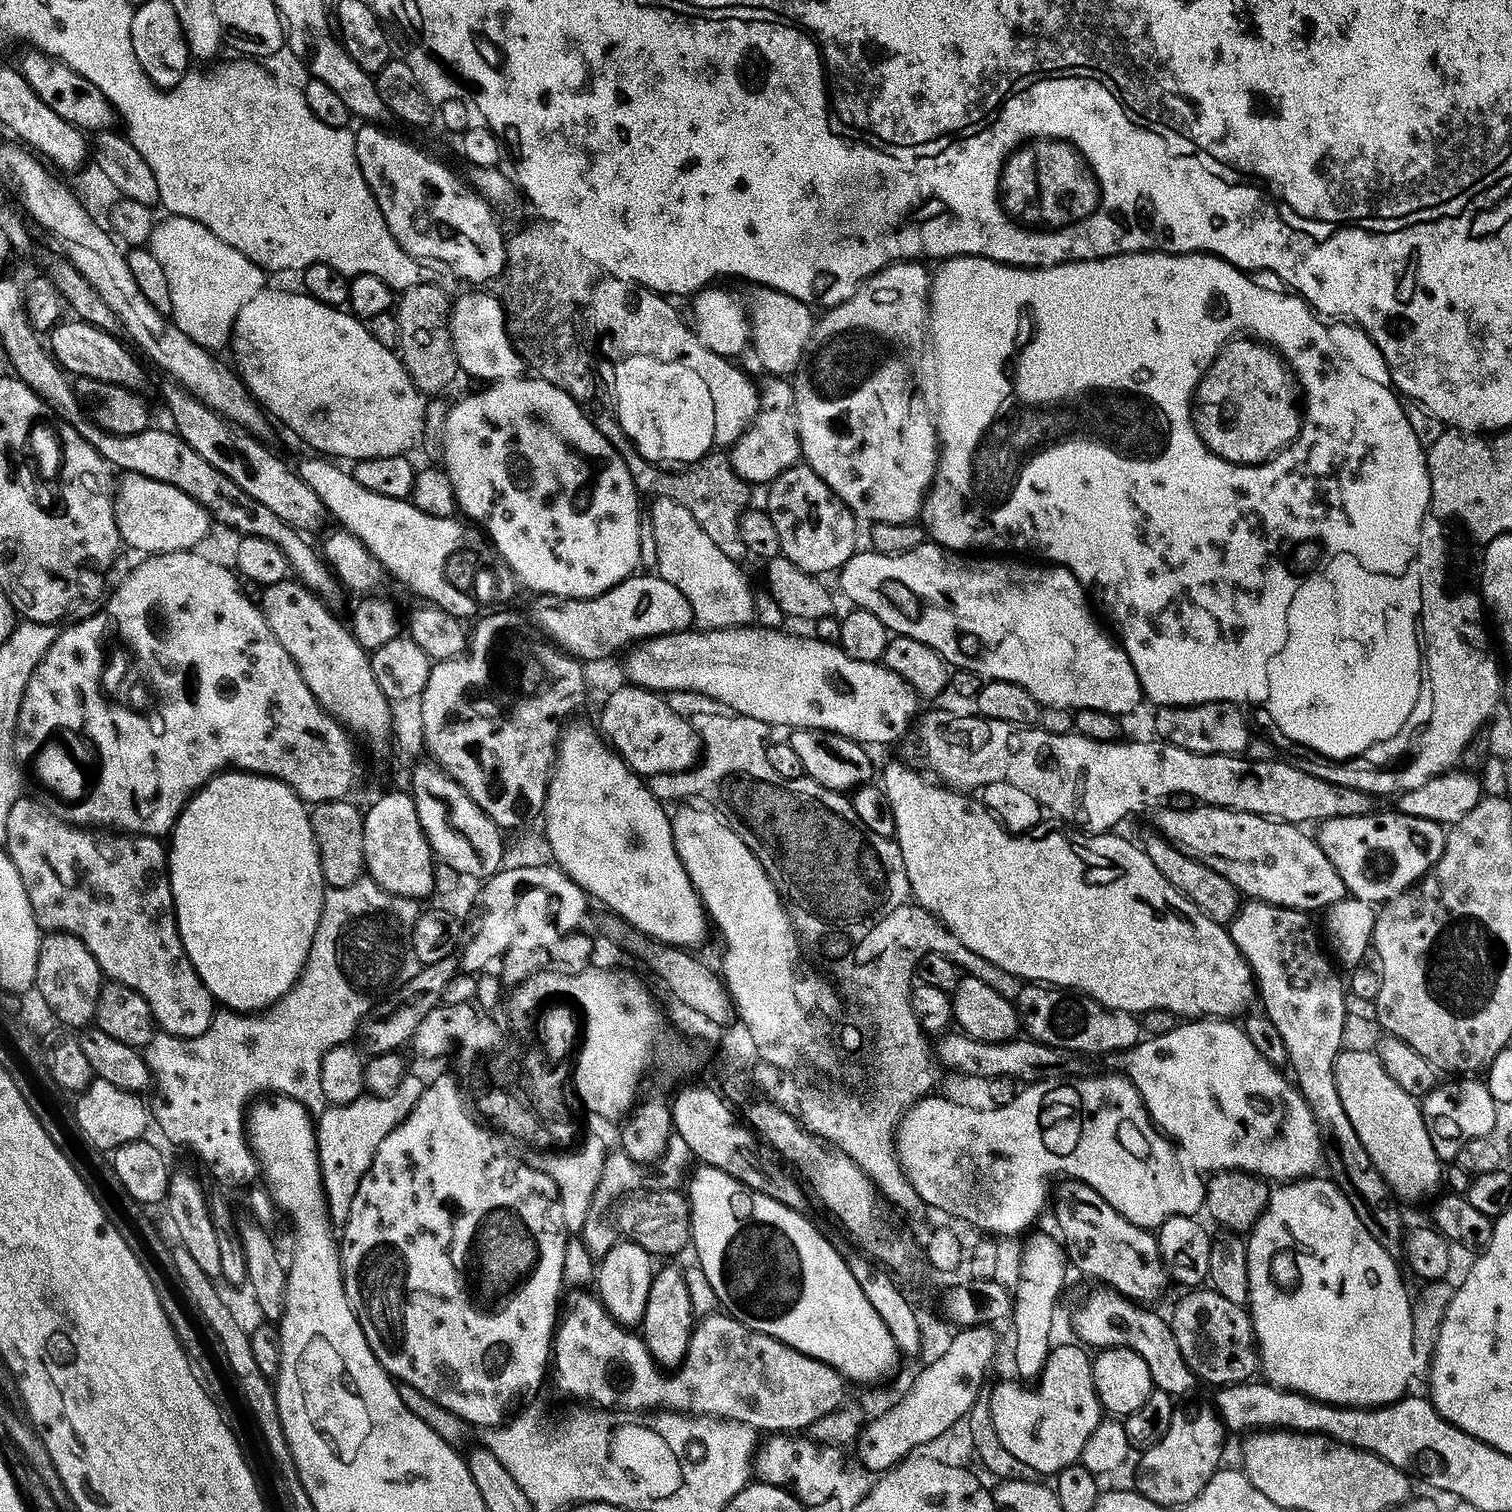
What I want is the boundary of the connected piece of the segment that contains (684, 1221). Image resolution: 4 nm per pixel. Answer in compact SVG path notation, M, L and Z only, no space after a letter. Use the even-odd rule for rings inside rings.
M655 1191L622 1198L614 1210L614 1222L625 1239L642 1246L654 1258L676 1256L691 1245L691 1208L687 1197L683 1193L678 1194L679 1191Z

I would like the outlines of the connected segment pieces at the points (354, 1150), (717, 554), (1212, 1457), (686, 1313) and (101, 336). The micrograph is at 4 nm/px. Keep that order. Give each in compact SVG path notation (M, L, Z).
M410 1074L389 1096L366 1094L358 1102L346 1106L328 1106L319 1113L316 1126L316 1141L320 1155L320 1173L324 1183L324 1193L328 1199L328 1215L333 1225L343 1226L348 1223L350 1210L354 1206L354 1194L362 1178L370 1170L378 1154L378 1146L390 1138L392 1131L405 1120L418 1106L424 1094L426 1084L416 1074Z
M657 497L651 504L652 517L650 523L655 534L656 544L656 570L664 581L681 590L687 601L691 604L692 618L695 627L699 631L718 632L728 628L746 628L757 623L756 597L757 593L752 592L752 584L748 576L743 572L741 565L735 560L726 558L726 554L718 549L710 539L710 534L699 526L690 510L673 502L670 498Z
M1177 1407L1174 1422L1166 1430L1166 1438L1158 1442L1140 1459L1140 1485L1138 1491L1150 1502L1165 1510L1182 1510L1190 1502L1197 1500L1206 1486L1221 1471L1224 1460L1224 1436L1226 1429L1215 1407Z
M664 1268L655 1273L650 1286L650 1302L646 1302L646 1314L642 1325L644 1344L657 1364L664 1370L675 1370L688 1356L692 1334L696 1330L698 1317L692 1309L690 1290L687 1289L685 1269Z
M61 322L50 333L50 339L52 339L50 351L64 372L76 378L97 380L107 384L117 384L123 388L140 390L144 384L144 368L128 353L129 345L123 339L98 330L93 324L75 323Z

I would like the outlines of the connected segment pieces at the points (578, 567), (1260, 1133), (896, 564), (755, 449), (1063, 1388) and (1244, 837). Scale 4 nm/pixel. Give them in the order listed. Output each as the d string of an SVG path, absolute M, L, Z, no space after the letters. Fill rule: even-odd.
M521 378L519 380L497 380L489 383L485 392L476 392L465 398L461 404L452 408L448 421L444 424L444 461L442 467L447 472L454 486L456 503L459 511L473 525L479 526L486 533L493 549L500 551L499 559L510 566L521 585L536 592L537 597L557 596L563 600L589 600L598 598L614 586L626 582L631 576L641 571L642 538L640 537L641 493L636 491L636 483L622 457L614 446L596 428L593 417L583 412L581 401L570 398L558 386L550 386L544 380Z
M1205 1018L1203 1020L1189 1021L1180 1024L1174 1031L1162 1037L1149 1037L1137 1044L1128 1053L1130 1066L1140 1072L1148 1072L1148 1080L1164 1094L1145 1095L1145 1107L1152 1116L1153 1123L1169 1139L1172 1139L1177 1147L1183 1152L1183 1155L1190 1158L1191 1164L1197 1171L1206 1174L1219 1174L1224 1171L1248 1172L1253 1176L1259 1176L1260 1179L1266 1179L1270 1182L1296 1182L1303 1178L1313 1177L1321 1162L1322 1156L1325 1157L1324 1140L1320 1126L1313 1116L1312 1108L1308 1100L1301 1094L1299 1087L1289 1082L1279 1073L1281 1072L1275 1065L1272 1065L1257 1047L1254 1046L1249 1036L1246 1035L1241 1025L1224 1018Z
M925 542L913 552L901 552L899 556L886 556L882 552L875 550L861 551L852 557L849 564L845 564L838 573L840 588L844 591L846 599L852 603L859 611L869 612L877 616L879 620L887 626L889 633L906 638L914 638L914 642L922 642L922 646L930 646L944 659L953 669L962 672L973 672L978 674L986 682L1000 681L1002 683L1012 683L1026 690L1032 695L1037 703L1044 708L1065 708L1069 710L1098 710L1110 714L1114 718L1128 716L1131 712L1136 712L1140 708L1140 703L1145 703L1146 697L1144 688L1140 684L1138 674L1126 655L1123 647L1115 639L1112 640L1100 629L1100 624L1096 621L1096 616L1092 613L1092 608L1088 605L1089 593L1074 578L1070 569L1063 566L1043 566L1035 568L1032 564L1019 564L1016 558L992 558L996 560L984 560L988 558L973 558L968 554L959 552L949 552L947 548L940 547L935 542Z
M776 378L771 382L773 384L763 385L760 413L757 414L755 422L730 452L734 470L749 486L771 486L782 473L797 467L802 460L793 385L784 378Z
M1079 1343L1053 1348L1045 1370L1035 1386L1025 1386L1020 1382L1000 1384L992 1392L990 1422L994 1430L998 1430L998 1442L1002 1442L1002 1446L1006 1446L1006 1450L1010 1450L1010 1454L1014 1454L1018 1462L1026 1462L1026 1466L1030 1466L1030 1470L1041 1477L1055 1478L1071 1464L1080 1463L1080 1455L1082 1450L1086 1450L1086 1442L1090 1442L1090 1434L1094 1434L1094 1430L1098 1430L1100 1425L1102 1409L1098 1390L1094 1386L1094 1360L1087 1354L1089 1355Z
M1197 806L1189 812L1179 812L1172 807L1165 807L1165 812L1157 811L1155 830L1173 847L1180 849L1185 855L1199 860L1206 867L1212 868L1218 875L1224 876L1232 883L1240 894L1249 901L1270 904L1274 908L1299 910L1316 914L1319 908L1328 910L1333 905L1342 903L1348 896L1348 888L1342 882L1338 870L1326 858L1319 843L1307 836L1295 824L1281 824L1275 820L1267 820L1264 816L1255 816L1245 812L1231 812L1225 808L1209 808Z

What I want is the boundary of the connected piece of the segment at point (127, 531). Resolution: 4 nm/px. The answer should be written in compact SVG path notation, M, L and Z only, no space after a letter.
M125 472L116 485L116 521L120 539L145 557L178 554L199 549L200 543L211 534L214 521L210 513L190 494L182 494L166 482L142 478L142 474Z

